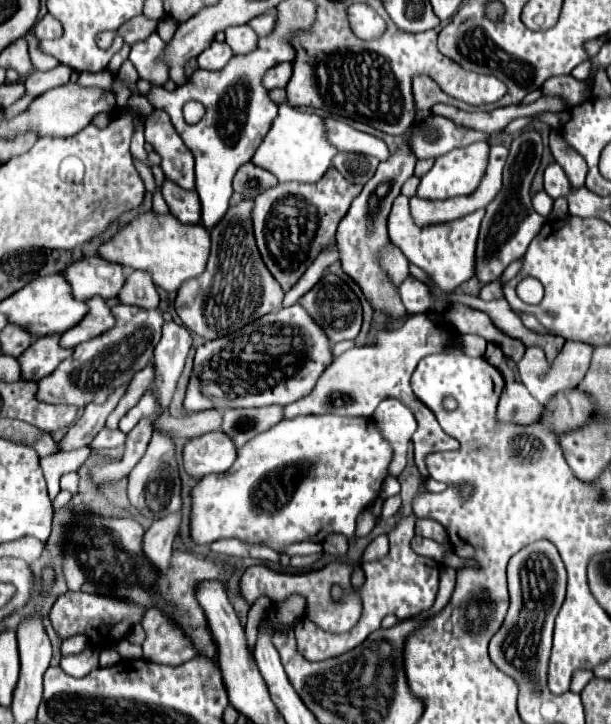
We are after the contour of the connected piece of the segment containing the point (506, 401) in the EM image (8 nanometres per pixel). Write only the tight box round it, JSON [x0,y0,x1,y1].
[496,383,544,425]

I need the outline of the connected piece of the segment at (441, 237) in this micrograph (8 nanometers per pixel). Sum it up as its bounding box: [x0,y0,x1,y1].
[389,195,485,301]

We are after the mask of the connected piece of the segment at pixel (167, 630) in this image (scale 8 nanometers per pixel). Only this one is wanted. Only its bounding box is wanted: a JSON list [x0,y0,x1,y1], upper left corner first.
[141,611,195,665]

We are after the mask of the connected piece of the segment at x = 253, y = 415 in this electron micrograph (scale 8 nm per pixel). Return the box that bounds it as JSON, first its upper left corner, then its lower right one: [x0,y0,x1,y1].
[223,405,283,447]

